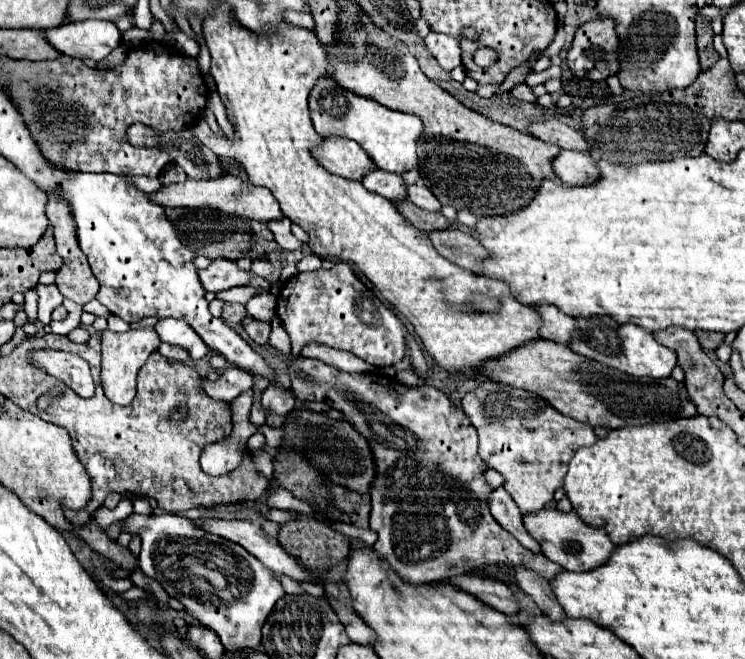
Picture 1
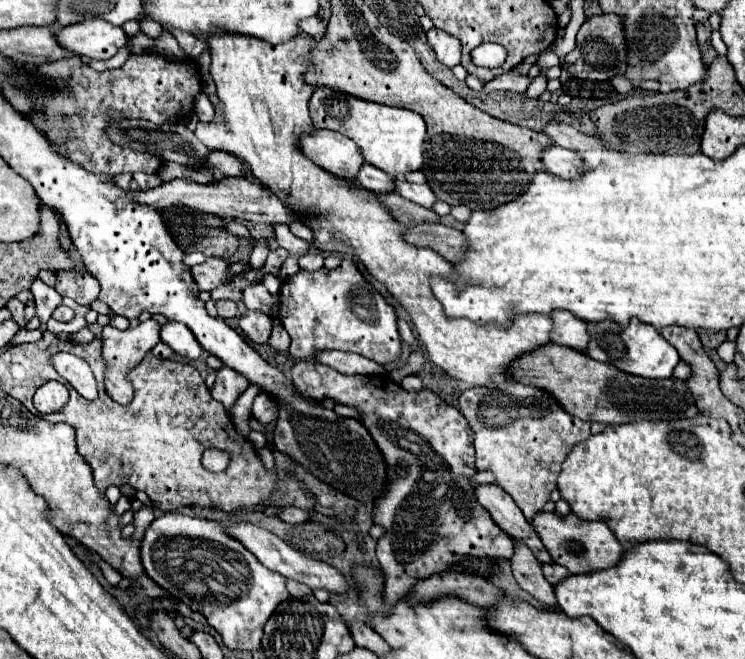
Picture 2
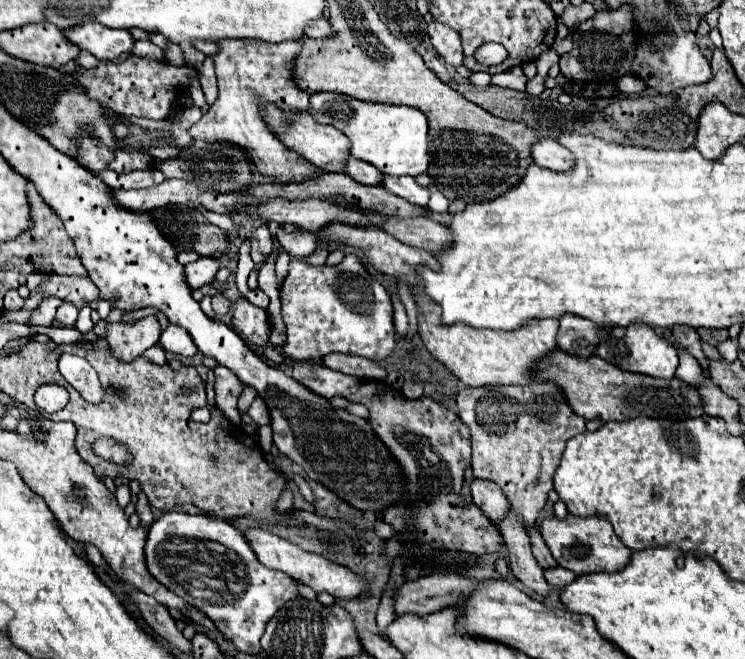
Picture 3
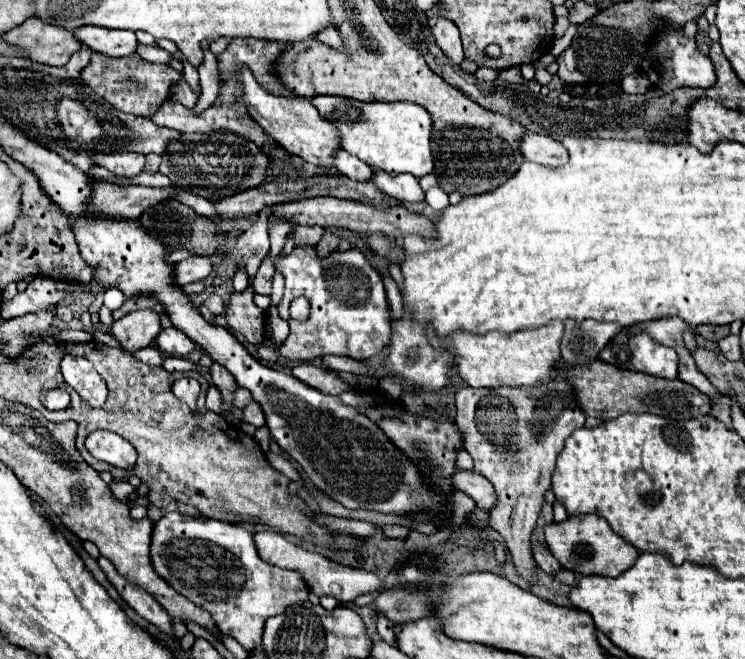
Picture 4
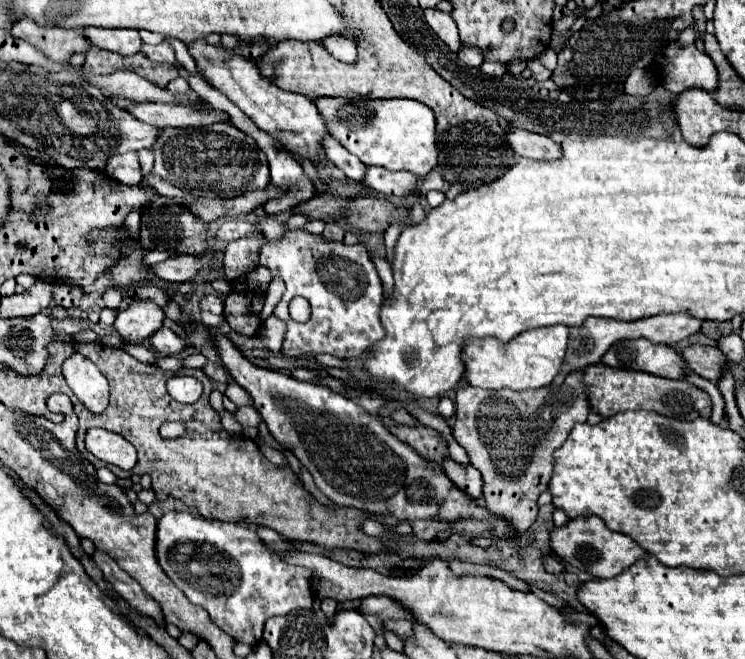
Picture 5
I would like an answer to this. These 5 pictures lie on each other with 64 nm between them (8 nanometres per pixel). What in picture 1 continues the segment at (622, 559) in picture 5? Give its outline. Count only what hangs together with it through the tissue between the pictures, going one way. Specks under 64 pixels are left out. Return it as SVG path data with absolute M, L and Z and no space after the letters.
M542 508L538 512L526 514L524 526L532 534L532 538L536 538L540 542L546 558L560 564L564 570L572 570L572 572L594 570L598 566L604 566L610 560L612 552L616 550L616 544L610 540L610 536L604 532L604 528L584 524L578 518L578 514L574 514L574 512L564 514L560 510Z

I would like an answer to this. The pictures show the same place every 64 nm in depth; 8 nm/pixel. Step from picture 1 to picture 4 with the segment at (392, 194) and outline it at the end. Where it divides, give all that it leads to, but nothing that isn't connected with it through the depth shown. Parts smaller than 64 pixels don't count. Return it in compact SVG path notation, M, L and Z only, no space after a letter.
M338 148L334 152L334 166L338 168L340 174L352 178L352 180L370 180L372 168L364 164L360 158L344 152L344 148Z

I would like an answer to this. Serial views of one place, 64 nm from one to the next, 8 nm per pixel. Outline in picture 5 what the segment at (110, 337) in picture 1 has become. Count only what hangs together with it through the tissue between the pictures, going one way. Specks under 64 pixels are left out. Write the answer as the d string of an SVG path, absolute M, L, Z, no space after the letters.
M134 300L126 310L118 310L114 328L126 342L138 344L162 328L164 316L164 310L152 300Z

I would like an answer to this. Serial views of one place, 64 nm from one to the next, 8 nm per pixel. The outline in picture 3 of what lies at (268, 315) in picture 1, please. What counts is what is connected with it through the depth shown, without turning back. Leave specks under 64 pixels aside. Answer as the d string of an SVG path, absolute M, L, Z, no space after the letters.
M248 290L248 294L242 294L242 296L246 296L258 308L264 308L264 310L268 308L268 296L264 292L260 292L260 290Z

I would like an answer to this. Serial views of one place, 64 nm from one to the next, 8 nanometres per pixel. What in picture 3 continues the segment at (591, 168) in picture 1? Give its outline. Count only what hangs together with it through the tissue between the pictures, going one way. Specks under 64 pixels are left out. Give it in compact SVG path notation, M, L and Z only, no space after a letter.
M548 136L538 138L538 142L530 146L530 154L538 166L544 166L556 172L564 172L574 166L572 152Z

